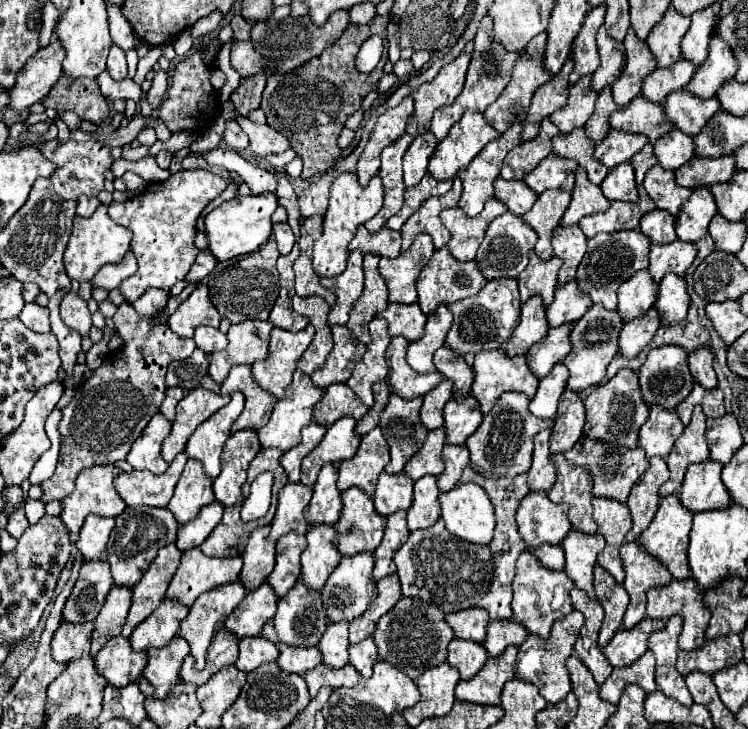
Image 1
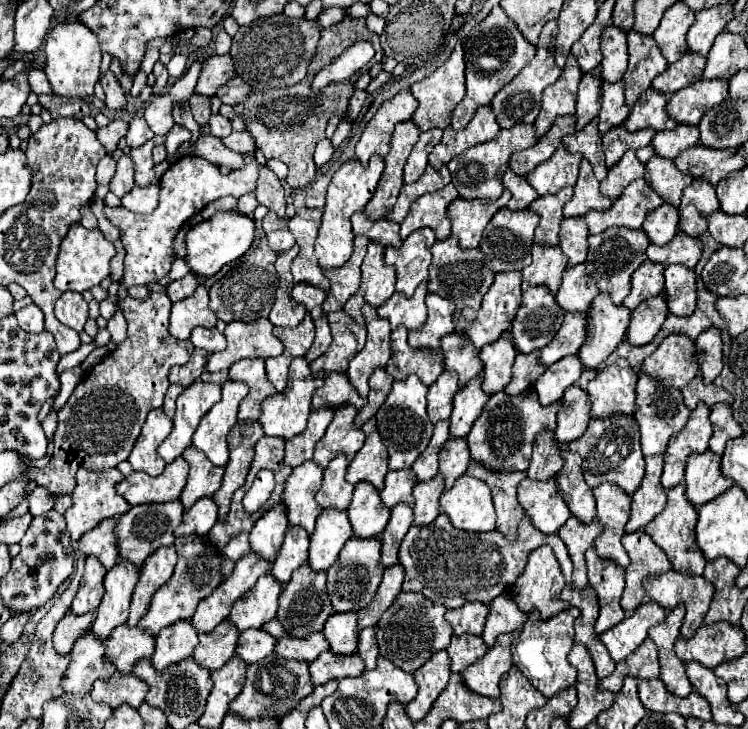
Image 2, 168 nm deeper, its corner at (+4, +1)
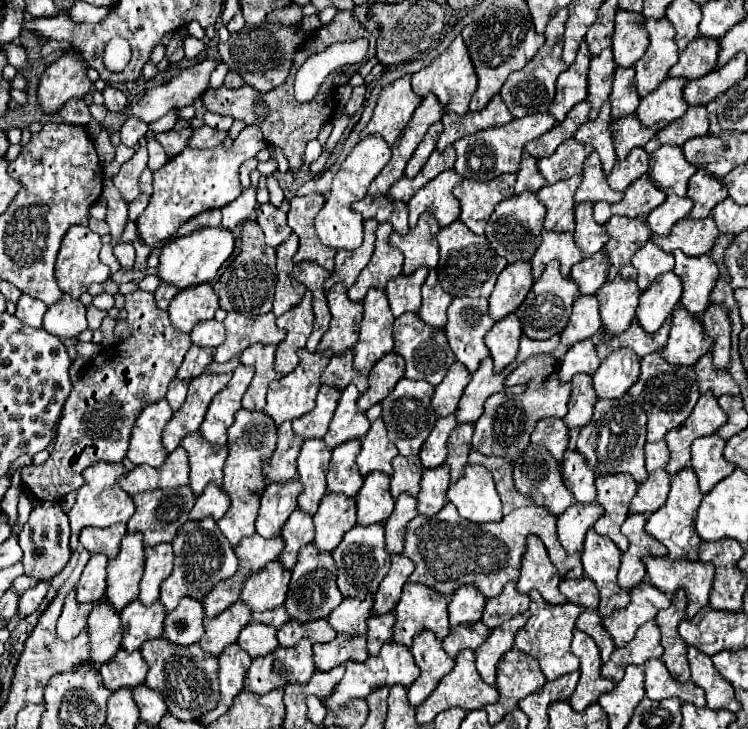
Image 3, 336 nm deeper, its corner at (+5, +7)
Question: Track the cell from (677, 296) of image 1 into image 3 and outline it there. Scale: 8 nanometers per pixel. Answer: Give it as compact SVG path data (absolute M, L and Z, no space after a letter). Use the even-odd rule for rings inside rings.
M673 252L673 256L675 256L673 272L683 282L681 304L691 314L699 314L709 306L709 294L715 286L719 270L715 262L709 258L709 254L691 258L691 256L685 256L683 252Z

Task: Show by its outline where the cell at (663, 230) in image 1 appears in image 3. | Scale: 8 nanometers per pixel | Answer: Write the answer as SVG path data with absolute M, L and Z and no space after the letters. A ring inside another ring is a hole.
M675 194L667 196L665 202L655 208L649 216L647 216L647 226L657 234L657 236L669 236L673 226L683 220L689 210L693 208L693 202L689 198L679 198Z

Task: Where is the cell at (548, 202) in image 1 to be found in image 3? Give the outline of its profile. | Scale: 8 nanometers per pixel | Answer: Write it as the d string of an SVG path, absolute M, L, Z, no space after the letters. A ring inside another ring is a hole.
M571 176L551 186L543 186L537 192L539 202L547 208L545 230L549 232L573 232L575 230L573 194L579 186L579 180L581 176Z

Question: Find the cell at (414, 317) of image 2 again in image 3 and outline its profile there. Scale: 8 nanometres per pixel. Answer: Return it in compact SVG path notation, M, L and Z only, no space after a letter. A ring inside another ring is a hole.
M417 268L413 272L413 276L401 274L399 278L389 280L385 294L387 294L389 306L391 306L391 312L395 318L405 314L405 312L413 312L413 314L419 312L419 308L421 308L421 286L425 284L427 274L429 274L427 268Z

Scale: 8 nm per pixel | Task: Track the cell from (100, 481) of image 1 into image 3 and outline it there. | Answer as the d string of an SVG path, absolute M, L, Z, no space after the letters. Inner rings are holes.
M95 464L87 470L83 470L83 478L85 478L85 484L77 490L77 502L73 504L73 508L67 512L69 516L69 522L71 522L71 550L77 548L77 538L79 538L79 532L85 528L85 526L99 526L99 528L105 528L109 524L93 524L93 522L127 522L133 512L135 512L135 504L131 500L131 496L127 492L123 492L117 484L117 478L119 474L125 474L125 466L123 464Z

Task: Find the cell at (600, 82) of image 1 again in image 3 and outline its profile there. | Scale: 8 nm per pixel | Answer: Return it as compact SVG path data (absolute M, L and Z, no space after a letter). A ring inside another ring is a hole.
M617 12L613 32L613 58L617 66L633 66L647 50L647 32L643 22L643 16L637 12Z

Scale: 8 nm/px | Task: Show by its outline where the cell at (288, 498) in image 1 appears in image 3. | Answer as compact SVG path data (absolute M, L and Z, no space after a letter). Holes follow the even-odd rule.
M305 440L297 458L297 478L303 484L303 492L299 494L299 508L307 514L315 514L319 500L327 492L325 474L329 468L331 450L323 444L323 440Z

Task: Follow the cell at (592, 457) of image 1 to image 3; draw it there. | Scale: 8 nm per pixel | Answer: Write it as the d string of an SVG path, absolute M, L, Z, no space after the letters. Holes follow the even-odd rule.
M629 394L615 398L615 400L597 400L593 408L593 420L591 424L583 426L577 438L577 450L585 456L587 466L599 474L613 474L613 472L627 472L631 474L639 484L647 480L645 470L645 436L647 436L647 416L645 412L631 400Z

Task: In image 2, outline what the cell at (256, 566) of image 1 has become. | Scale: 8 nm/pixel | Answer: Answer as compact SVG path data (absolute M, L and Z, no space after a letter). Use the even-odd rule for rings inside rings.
M284 504L272 506L262 518L254 524L250 532L250 546L252 552L260 554L266 560L274 560L282 542L284 532L288 528L288 518L284 518Z

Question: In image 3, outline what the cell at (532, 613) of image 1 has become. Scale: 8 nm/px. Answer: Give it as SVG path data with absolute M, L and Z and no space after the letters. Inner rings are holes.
M537 536L527 538L527 552L521 564L521 576L517 582L517 590L521 594L529 594L531 590L539 590L545 602L565 604L567 598L559 592L561 576L557 568L551 564L545 544Z

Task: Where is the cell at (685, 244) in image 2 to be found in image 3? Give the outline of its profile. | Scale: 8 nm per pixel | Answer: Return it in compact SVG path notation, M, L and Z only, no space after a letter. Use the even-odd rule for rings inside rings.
M707 216L705 220L683 218L681 222L675 224L675 228L667 238L653 236L651 240L663 252L683 250L687 256L703 256L703 254L709 254L709 250L713 248L717 234L719 230L715 228L715 222L711 216Z

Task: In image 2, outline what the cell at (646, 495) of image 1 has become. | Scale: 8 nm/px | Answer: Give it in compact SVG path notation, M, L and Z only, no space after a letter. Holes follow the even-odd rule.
M650 456L646 458L646 476L640 488L632 494L632 514L626 524L626 532L634 532L644 528L656 514L660 514L666 506L666 490L660 486L664 458Z

